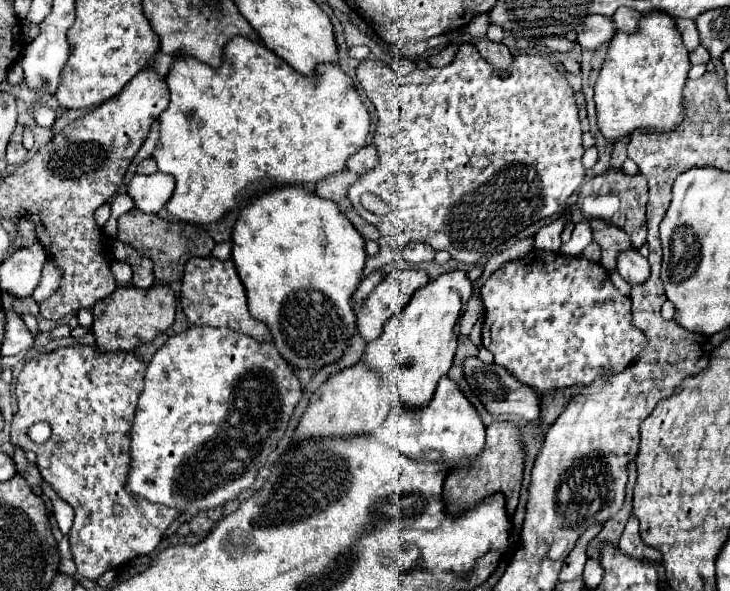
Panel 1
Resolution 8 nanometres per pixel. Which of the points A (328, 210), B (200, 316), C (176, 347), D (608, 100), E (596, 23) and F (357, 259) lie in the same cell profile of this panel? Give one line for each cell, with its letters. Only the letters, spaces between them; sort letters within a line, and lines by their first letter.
A F
B
C
D
E

